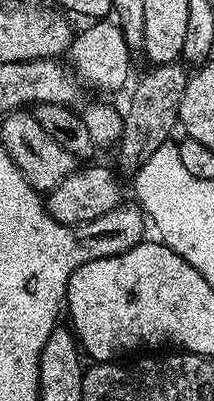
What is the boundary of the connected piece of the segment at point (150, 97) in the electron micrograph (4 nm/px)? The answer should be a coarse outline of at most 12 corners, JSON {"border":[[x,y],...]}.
{"border":[[159,64],[135,86],[116,146],[127,174],[171,143],[188,72]]}

